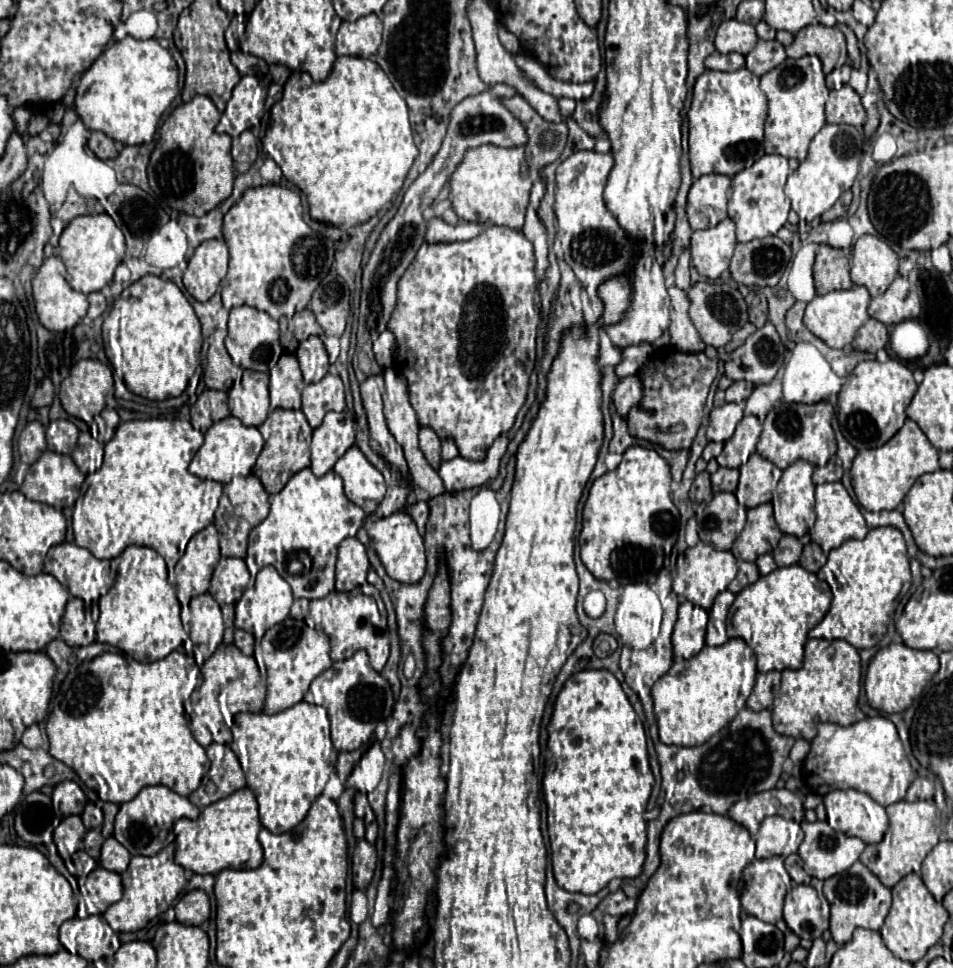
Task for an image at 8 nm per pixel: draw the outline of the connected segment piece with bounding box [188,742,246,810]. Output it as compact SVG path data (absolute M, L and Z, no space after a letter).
M214 742L206 748L206 754L210 760L210 770L202 778L200 786L188 796L188 800L200 810L246 786L242 766L228 744Z

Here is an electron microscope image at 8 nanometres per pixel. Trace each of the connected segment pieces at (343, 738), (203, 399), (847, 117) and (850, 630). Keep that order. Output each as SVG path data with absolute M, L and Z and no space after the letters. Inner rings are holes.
M358 650L352 658L334 662L328 670L314 678L304 700L326 708L332 724L332 744L338 752L358 750L366 740L372 738L376 724L388 718L394 708L390 684L370 666L368 654L364 650Z
M204 390L190 407L190 422L200 432L206 432L214 422L226 416L230 416L228 394L220 390Z
M844 84L842 88L830 92L830 98L826 102L826 122L844 122L850 126L862 126L866 122L866 110L852 86Z
M892 526L874 528L864 540L848 540L840 548L834 548L818 578L830 586L834 600L824 620L808 636L826 640L840 638L858 650L872 648L884 638L890 614L894 612L894 600L902 590L904 578L910 578L906 542L900 530Z

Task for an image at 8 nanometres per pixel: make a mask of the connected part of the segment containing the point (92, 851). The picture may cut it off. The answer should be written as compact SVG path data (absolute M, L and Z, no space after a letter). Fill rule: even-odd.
M101 828L88 830L88 832L86 832L86 836L84 836L86 852L88 852L92 858L96 858L96 860L98 860L98 856L100 856L102 842L104 842L104 838L102 838Z

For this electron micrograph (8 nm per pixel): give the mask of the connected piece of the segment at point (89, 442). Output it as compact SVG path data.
M90 432L80 433L72 460L85 475L92 474L101 468L104 458L104 444L92 437Z

